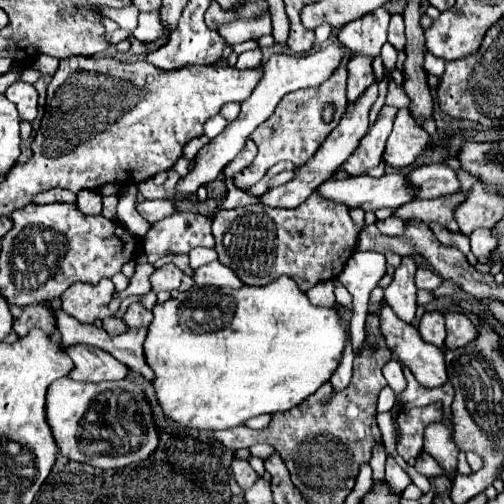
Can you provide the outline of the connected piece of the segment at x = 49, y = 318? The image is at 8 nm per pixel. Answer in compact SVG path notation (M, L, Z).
M37 303L37 305L29 305L23 309L23 313L15 319L15 325L13 325L13 329L17 331L19 337L25 337L29 329L43 329L49 335L55 331L53 313L49 313L49 309L45 309L45 305L49 305L49 303Z

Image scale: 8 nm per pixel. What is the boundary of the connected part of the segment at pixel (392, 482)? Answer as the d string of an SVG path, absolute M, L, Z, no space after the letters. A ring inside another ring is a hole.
M387 453L387 463L385 463L385 481L393 495L401 495L403 489L411 483L411 477L397 465L393 455L389 453Z

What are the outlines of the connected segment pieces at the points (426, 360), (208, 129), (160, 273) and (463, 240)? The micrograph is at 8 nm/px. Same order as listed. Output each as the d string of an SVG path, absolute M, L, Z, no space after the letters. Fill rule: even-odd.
M385 305L381 310L381 333L387 341L387 347L395 353L395 357L413 373L413 377L419 381L419 385L427 387L427 389L435 389L447 383L447 369L445 369L445 355L443 349L429 345L421 339L419 331L413 325L407 325L405 321L401 321L393 309L389 309L389 305Z
M215 115L215 117L211 117L211 119L205 123L205 135L207 135L209 139L213 139L213 137L217 137L225 127L227 127L227 121L225 121L221 115Z
M165 265L163 269L157 269L151 275L151 291L159 293L159 291L173 291L179 287L181 283L181 269L177 269L175 265Z
M431 223L429 225L431 227L431 231L435 233L435 237L443 243L443 245L447 245L447 247L457 247L461 253L469 253L469 239L463 235L463 233L451 233L451 231L447 231L443 225L439 225L439 223Z

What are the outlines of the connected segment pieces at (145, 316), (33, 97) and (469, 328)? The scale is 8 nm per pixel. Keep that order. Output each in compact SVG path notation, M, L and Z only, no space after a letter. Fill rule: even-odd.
M133 303L133 305L129 305L129 309L123 315L123 323L129 329L139 329L139 327L147 329L151 323L151 311L147 311L141 303Z
M15 81L11 87L7 87L5 97L9 97L11 103L15 103L21 119L33 121L37 115L37 89L29 83Z
M445 313L445 327L447 327L445 347L449 349L465 347L469 341L477 337L475 325L463 313Z

